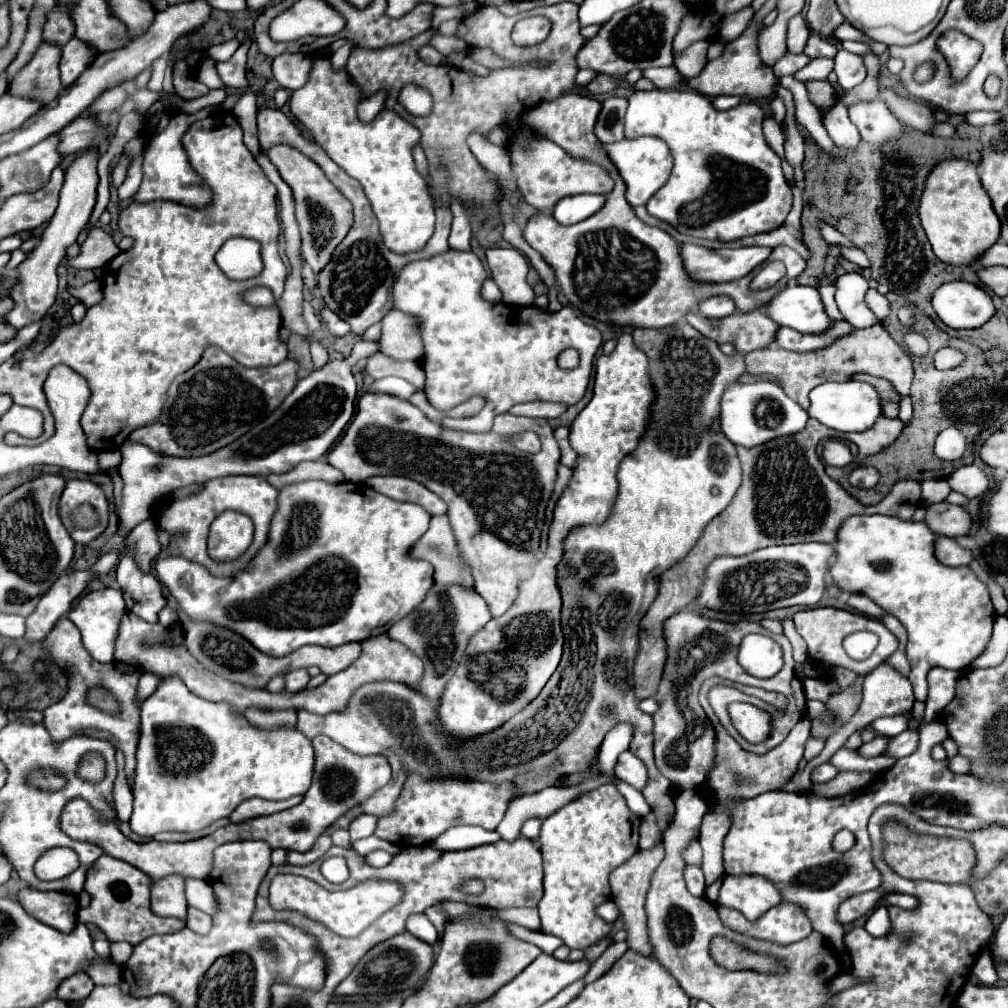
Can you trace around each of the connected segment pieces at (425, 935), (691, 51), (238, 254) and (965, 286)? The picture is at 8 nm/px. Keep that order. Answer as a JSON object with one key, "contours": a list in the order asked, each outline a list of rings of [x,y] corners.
{"contours":[[[[423,913],[411,915],[411,917],[407,919],[407,931],[409,931],[411,935],[423,939],[425,943],[431,943],[431,945],[439,943],[439,941],[437,941],[437,931],[435,931],[435,927],[431,925],[431,921],[429,921]]],[[[697,41],[681,55],[675,55],[675,67],[685,79],[691,79],[703,71],[703,67],[707,65],[707,47],[709,41]]],[[[243,237],[229,239],[227,245],[223,245],[215,255],[215,261],[231,279],[249,279],[259,275],[259,271],[263,269],[259,243]]],[[[965,281],[943,283],[931,299],[937,317],[951,329],[977,329],[995,313],[989,295]]]]}

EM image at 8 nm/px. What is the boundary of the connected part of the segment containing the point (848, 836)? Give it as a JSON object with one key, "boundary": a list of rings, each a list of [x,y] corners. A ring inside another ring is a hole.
{"boundary":[[[842,830],[834,837],[833,848],[840,853],[846,853],[852,848],[854,843],[854,835],[849,830]]]}

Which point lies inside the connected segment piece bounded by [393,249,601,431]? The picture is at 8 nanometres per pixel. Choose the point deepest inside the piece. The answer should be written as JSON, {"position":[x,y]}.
{"position":[469,349]}

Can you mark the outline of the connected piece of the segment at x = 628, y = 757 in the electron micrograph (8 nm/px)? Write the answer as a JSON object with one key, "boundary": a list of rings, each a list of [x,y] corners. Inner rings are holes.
{"boundary":[[[623,751],[615,765],[615,777],[629,783],[635,789],[643,789],[647,785],[647,769],[641,759],[637,759],[631,751]]]}

